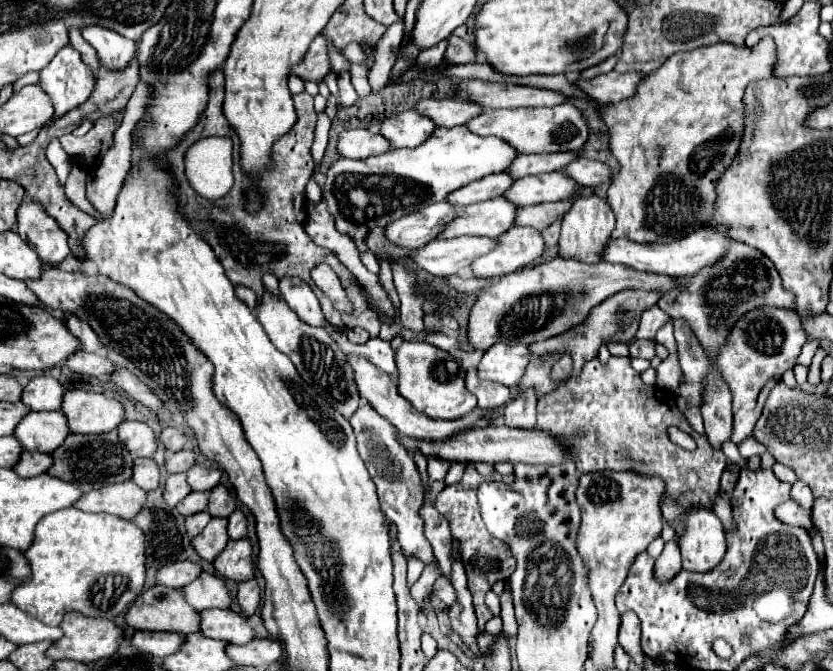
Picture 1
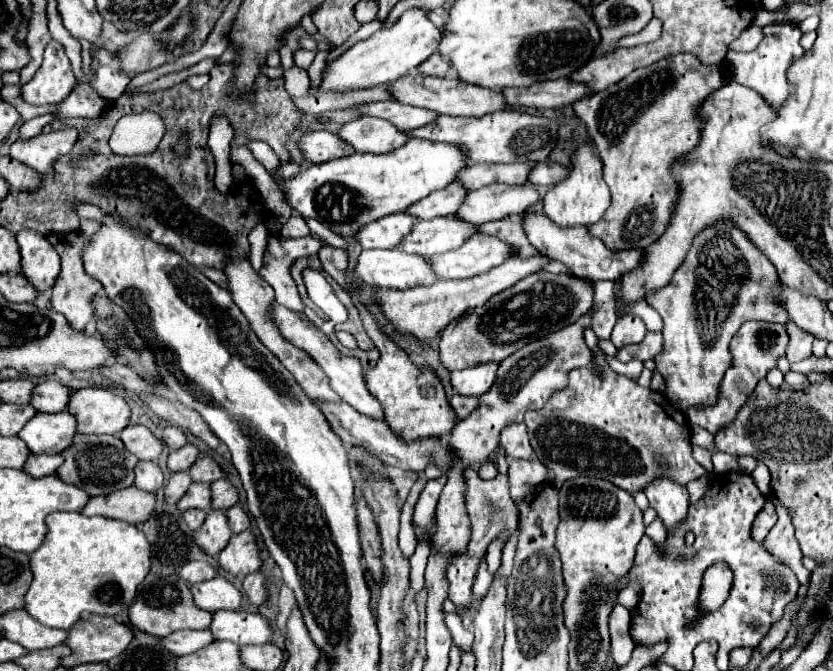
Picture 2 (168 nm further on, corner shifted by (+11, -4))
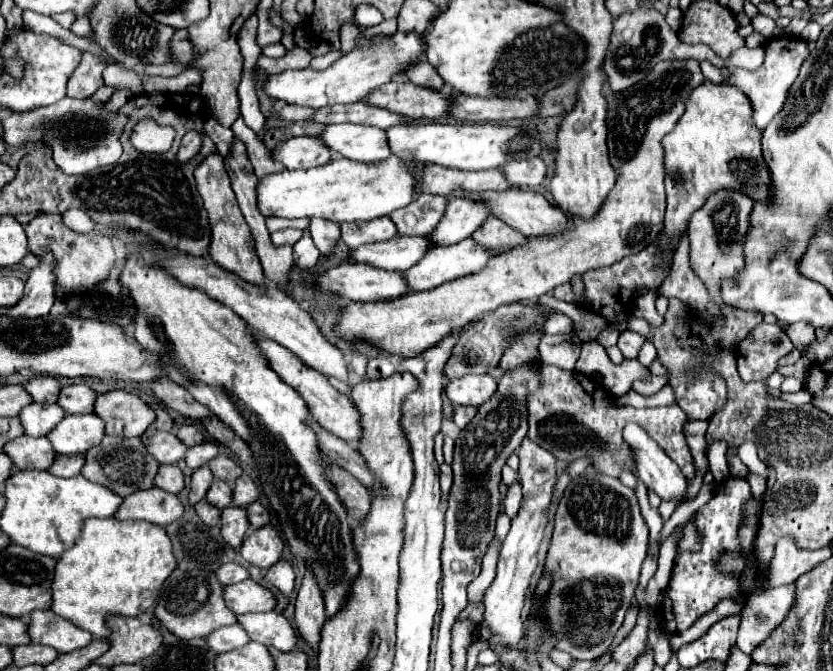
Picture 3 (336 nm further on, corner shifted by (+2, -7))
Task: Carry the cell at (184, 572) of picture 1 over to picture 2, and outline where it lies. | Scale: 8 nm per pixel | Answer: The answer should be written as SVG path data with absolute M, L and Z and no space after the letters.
M188 562L178 570L178 576L188 580L190 584L194 584L194 582L204 582L204 580L216 578L218 570L210 562Z

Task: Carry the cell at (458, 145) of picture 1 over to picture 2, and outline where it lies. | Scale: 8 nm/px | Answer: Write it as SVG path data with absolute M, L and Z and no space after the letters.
M410 138L402 148L390 150L386 154L364 154L364 152L354 152L346 158L322 162L322 164L308 164L296 174L294 178L288 178L282 182L282 194L284 200L292 210L296 210L304 218L316 218L324 226L328 226L332 232L350 238L354 236L364 224L374 222L382 216L404 212L410 204L422 200L434 190L446 188L446 184L454 182L456 172L466 166L466 154L462 148L454 144L438 144L430 140L416 140Z

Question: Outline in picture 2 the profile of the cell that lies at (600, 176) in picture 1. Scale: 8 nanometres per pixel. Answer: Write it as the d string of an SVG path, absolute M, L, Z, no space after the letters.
M550 160L534 162L534 168L530 168L528 182L534 186L554 186L566 178L568 170L560 164L554 164Z

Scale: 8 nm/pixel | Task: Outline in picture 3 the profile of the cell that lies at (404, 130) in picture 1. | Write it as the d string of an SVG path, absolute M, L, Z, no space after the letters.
M353 123L329 125L321 133L321 139L323 143L327 143L327 147L353 161L373 163L383 161L391 155L387 131L371 125L353 125Z

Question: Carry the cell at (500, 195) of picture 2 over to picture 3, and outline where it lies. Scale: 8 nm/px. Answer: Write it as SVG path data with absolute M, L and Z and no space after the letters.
M451 199L439 227L429 237L439 245L453 245L465 237L471 237L487 217L491 209L485 203L475 203L469 199Z

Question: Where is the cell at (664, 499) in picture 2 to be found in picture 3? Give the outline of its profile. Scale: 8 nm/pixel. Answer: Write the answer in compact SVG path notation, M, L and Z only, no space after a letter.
M629 423L623 429L623 437L635 449L637 473L645 487L657 493L663 501L685 501L687 479L683 479L679 465L675 465L667 451L635 423Z

